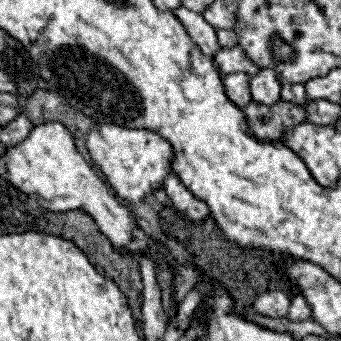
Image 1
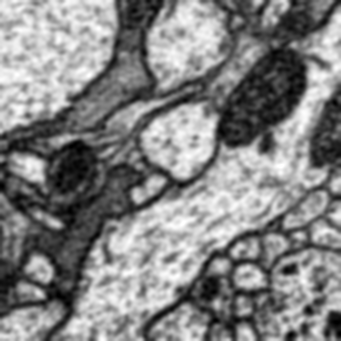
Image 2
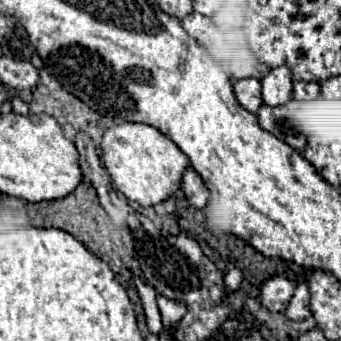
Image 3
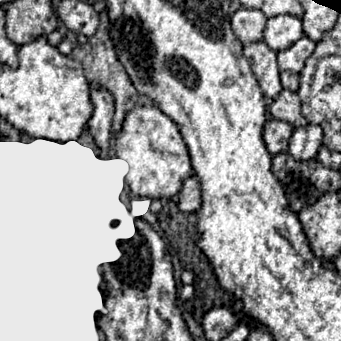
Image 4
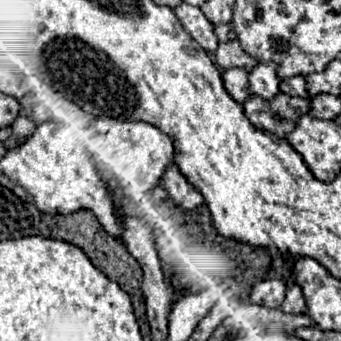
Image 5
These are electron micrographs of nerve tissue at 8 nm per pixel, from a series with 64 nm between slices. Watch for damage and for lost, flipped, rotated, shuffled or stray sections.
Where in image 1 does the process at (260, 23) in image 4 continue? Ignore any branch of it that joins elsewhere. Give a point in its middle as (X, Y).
(169, 0)

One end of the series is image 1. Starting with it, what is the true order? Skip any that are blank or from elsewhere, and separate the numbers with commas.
1, 5, 2, 3, 4

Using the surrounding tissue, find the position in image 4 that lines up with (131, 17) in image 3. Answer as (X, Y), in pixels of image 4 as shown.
(201, 15)

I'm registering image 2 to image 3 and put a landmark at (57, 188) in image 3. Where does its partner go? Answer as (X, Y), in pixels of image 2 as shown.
(158, 56)

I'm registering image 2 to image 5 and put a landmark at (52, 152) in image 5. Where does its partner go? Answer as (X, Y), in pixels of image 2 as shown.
(201, 48)

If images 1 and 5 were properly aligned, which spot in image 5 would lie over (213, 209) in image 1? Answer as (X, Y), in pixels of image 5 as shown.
(208, 203)

